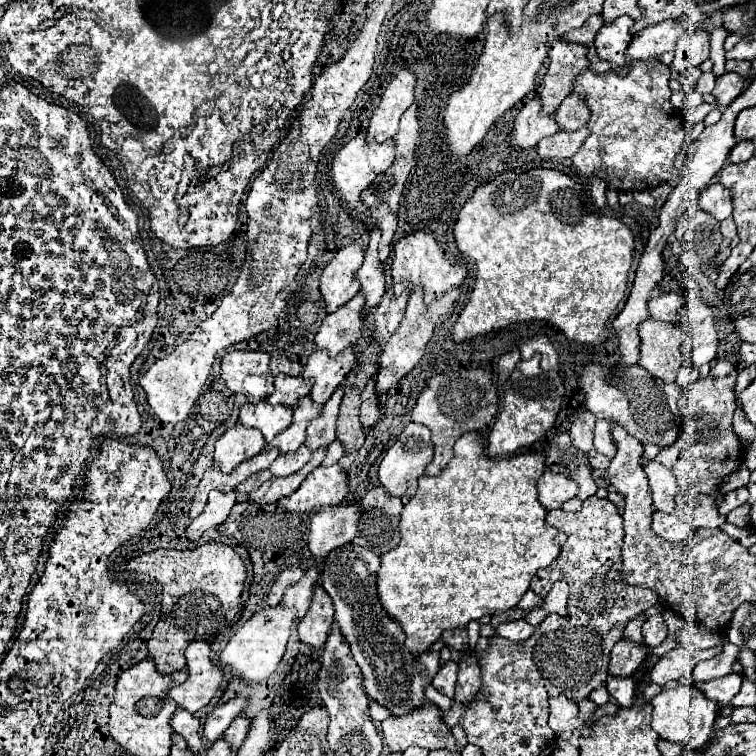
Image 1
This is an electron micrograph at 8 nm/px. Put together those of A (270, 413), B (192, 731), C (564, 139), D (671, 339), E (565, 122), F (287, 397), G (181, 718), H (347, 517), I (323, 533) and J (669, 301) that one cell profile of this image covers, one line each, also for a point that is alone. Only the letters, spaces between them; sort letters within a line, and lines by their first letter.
A
B G
C
D
E
F
H I
J

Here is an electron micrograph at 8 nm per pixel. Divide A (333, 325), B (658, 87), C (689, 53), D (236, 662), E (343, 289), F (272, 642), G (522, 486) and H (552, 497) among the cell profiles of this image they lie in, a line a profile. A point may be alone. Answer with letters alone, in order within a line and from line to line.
A
B
C
D F
E
G
H

